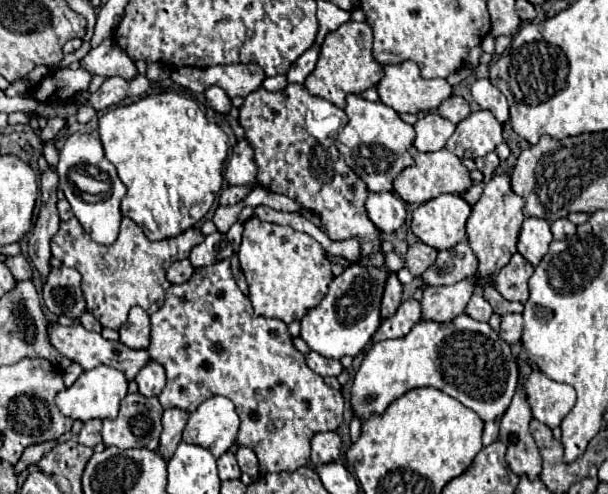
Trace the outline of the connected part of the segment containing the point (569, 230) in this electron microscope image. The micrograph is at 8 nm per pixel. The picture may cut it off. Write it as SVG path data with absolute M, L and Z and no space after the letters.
M561 218L561 220L557 220L557 222L551 224L551 232L553 232L555 240L565 240L571 234L575 234L575 224L569 222L567 218Z

